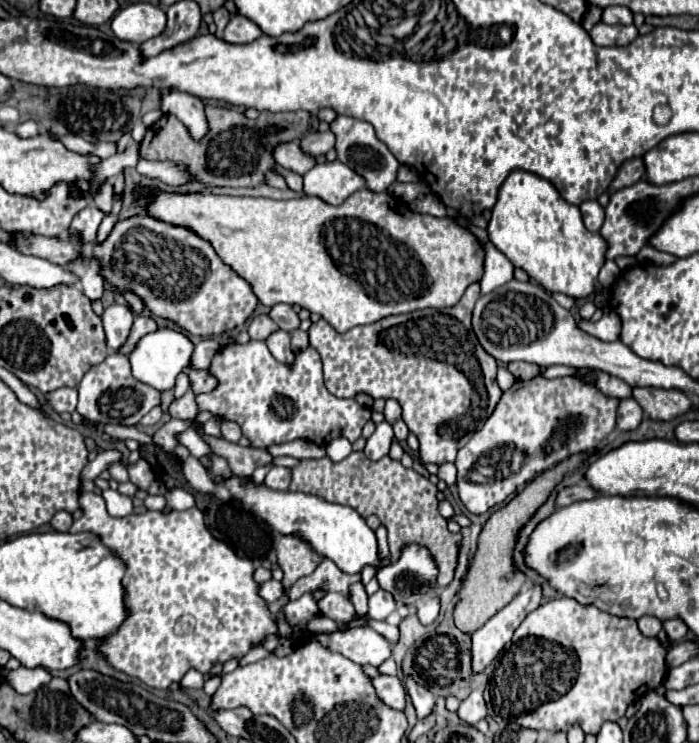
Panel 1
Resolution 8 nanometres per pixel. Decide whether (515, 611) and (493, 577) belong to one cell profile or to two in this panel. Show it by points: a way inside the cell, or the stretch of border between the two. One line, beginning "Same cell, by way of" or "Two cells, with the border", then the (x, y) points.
Two cells, with the border (471, 636), (477, 629), (483, 627), (493, 615), (499, 613), (507, 603), (510, 603), (513, 597), (522, 589), (522, 586), (527, 583)

